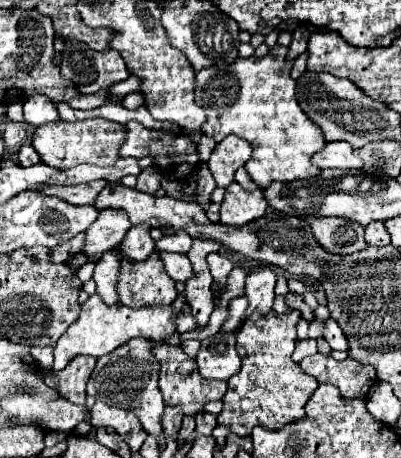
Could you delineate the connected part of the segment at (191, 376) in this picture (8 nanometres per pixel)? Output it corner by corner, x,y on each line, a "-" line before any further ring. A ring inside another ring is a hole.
159,345
153,349
157,361
161,363
161,377
159,377
159,389
163,393
163,399
167,405
175,405
183,409
185,415
197,415
203,411
203,405
215,399
223,399
227,391
225,381
209,381
203,379
197,371
197,363
193,357
185,355
179,345

